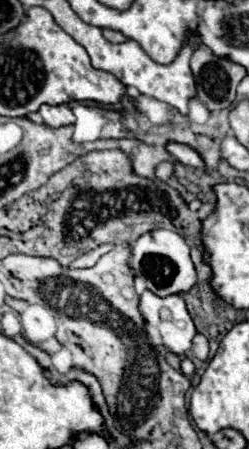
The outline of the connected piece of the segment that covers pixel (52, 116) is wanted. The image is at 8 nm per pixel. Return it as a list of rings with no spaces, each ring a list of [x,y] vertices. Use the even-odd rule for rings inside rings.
[[[61,104],[61,106],[41,106],[39,114],[43,116],[45,124],[47,126],[53,126],[53,128],[61,128],[61,126],[69,126],[69,124],[75,124],[75,116],[73,112],[69,110],[69,106]]]

